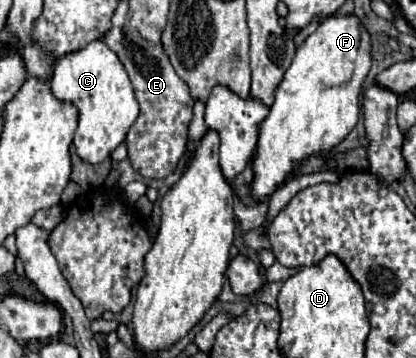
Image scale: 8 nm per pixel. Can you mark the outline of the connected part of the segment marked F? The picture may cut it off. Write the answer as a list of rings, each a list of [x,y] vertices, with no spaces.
[[[335,16],[327,18],[297,50],[293,64],[285,72],[283,80],[275,90],[275,102],[267,114],[267,118],[259,124],[257,130],[257,146],[253,166],[253,182],[251,182],[251,198],[259,204],[271,200],[271,196],[299,170],[299,164],[315,154],[329,152],[337,142],[343,142],[345,136],[355,128],[359,120],[359,94],[361,84],[371,68],[371,46],[369,34],[361,26],[355,16]]]

